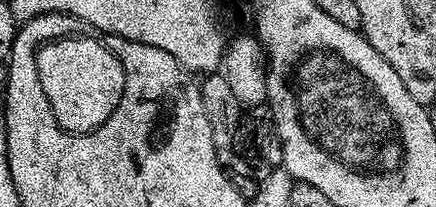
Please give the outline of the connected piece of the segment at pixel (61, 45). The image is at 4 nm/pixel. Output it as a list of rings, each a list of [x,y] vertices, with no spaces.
[[[71,34],[51,39],[36,51],[39,84],[50,102],[52,116],[68,134],[88,134],[114,113],[125,90],[125,70],[99,39]]]

